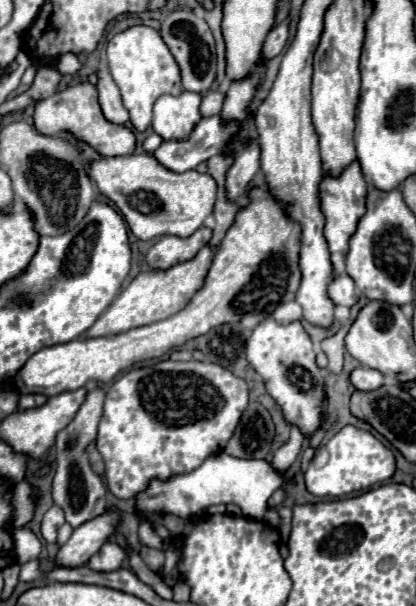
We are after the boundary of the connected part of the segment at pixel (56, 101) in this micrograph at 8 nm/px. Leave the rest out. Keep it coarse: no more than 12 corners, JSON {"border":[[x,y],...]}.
{"border":[[92,84],[34,106],[38,132],[72,132],[100,156],[126,156],[136,136],[104,118]]}

